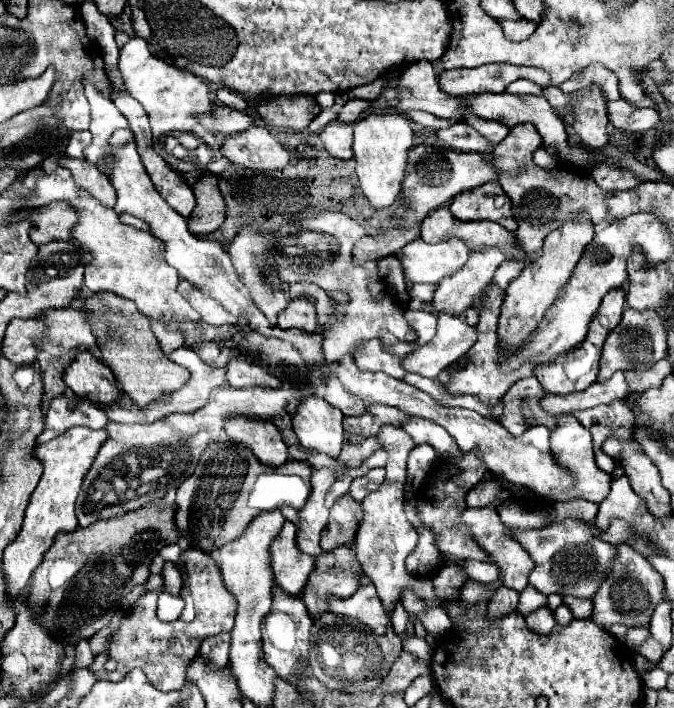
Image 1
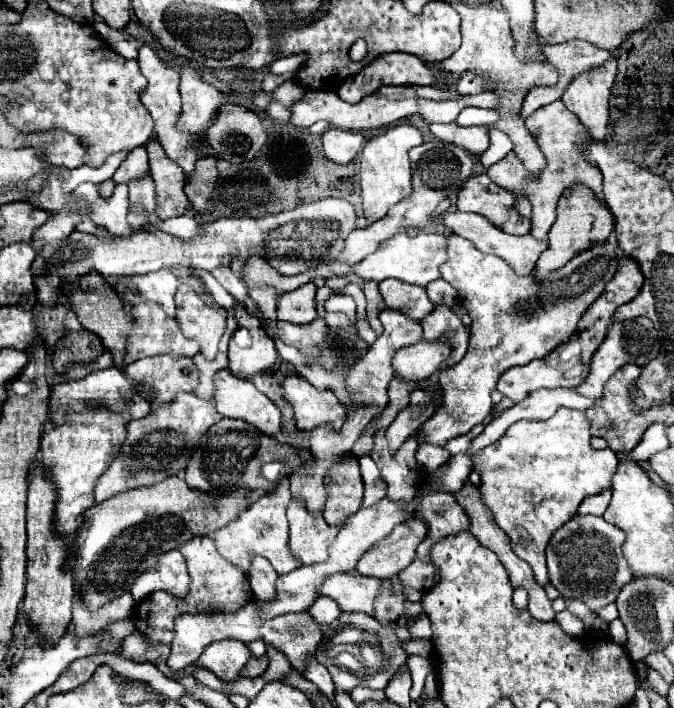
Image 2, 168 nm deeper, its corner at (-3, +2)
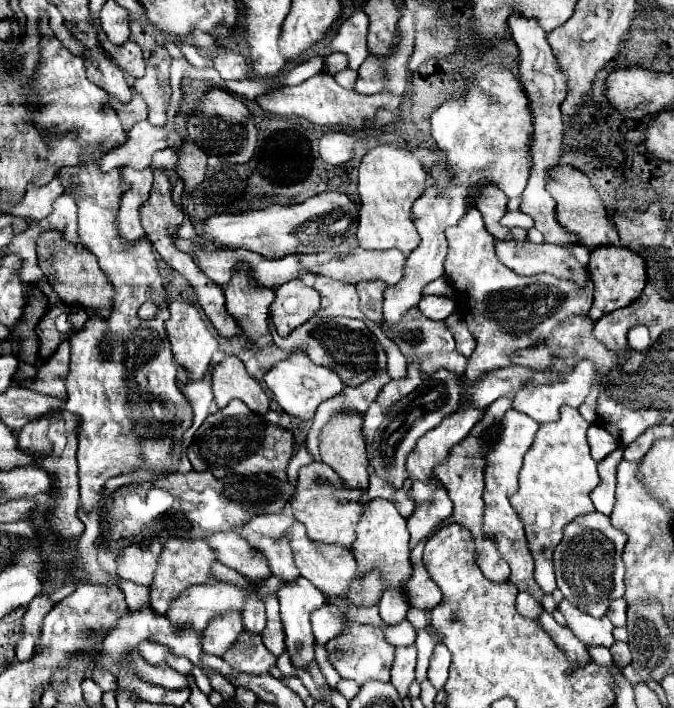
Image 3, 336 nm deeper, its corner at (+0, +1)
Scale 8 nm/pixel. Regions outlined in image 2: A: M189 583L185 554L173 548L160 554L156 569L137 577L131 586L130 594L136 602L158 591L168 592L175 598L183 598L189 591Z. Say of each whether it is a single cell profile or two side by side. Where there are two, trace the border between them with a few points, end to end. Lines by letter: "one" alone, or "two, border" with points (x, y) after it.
A: one

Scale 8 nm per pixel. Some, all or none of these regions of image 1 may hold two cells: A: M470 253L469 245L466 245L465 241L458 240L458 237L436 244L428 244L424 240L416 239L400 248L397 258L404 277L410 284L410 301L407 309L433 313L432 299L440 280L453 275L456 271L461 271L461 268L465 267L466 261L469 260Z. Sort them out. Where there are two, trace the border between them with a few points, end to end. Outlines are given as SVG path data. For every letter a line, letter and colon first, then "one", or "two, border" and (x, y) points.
A: two, border (410, 284), (418, 282), (437, 284)

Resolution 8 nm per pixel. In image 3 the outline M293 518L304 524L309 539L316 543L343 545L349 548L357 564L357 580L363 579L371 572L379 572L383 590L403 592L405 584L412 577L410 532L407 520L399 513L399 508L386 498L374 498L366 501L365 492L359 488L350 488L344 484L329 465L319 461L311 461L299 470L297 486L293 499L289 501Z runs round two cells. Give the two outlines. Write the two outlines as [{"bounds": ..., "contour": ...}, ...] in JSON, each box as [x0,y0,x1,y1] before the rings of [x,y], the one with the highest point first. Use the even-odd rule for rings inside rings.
[{"bounds":[288,460,366,548],"contour":[[[313,460],[300,468],[295,495],[288,505],[293,511],[293,518],[304,524],[310,540],[349,548],[356,539],[356,529],[365,510],[366,498],[363,490],[347,487],[329,465],[322,460]]]},{"bounds":[349,498,412,592],"contour":[[[386,498],[366,501],[365,510],[356,529],[356,539],[349,550],[356,560],[357,580],[371,572],[379,572],[383,590],[403,592],[405,584],[412,577],[410,532],[407,520],[399,513],[399,508]]]}]

